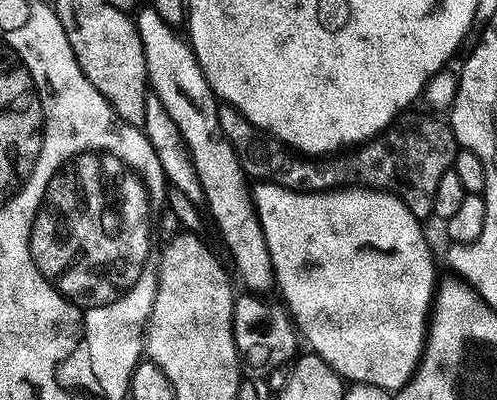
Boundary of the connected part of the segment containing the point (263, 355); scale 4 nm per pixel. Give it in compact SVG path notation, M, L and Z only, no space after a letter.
M243 292L236 297L231 311L231 331L235 337L235 351L242 365L251 370L270 372L275 366L287 366L296 357L301 346L297 327L284 303L270 302L259 292Z

